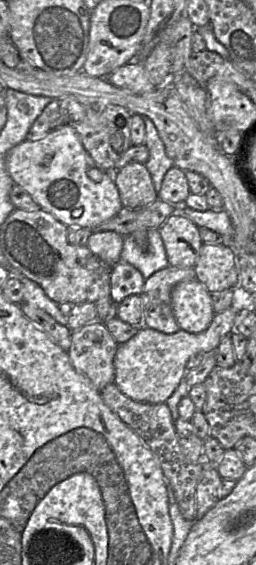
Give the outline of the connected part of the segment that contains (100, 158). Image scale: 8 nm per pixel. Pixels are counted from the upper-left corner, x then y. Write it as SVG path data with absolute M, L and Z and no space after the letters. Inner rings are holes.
M58 97L44 108L30 128L30 139L38 139L62 125L72 125L80 136L81 143L96 165L103 171L114 172L122 154L132 146L130 138L131 112L122 106L110 104L102 111L95 111L69 97ZM122 116L127 123L123 127L116 125L116 119Z

